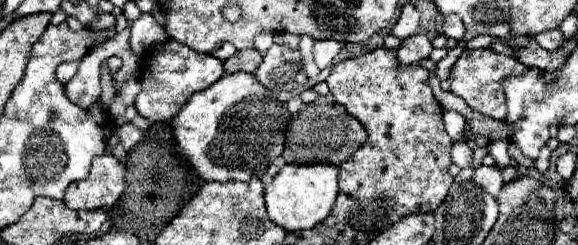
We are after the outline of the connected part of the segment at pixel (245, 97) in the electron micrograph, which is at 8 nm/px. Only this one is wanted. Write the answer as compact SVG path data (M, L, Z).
M236 72L236 74L226 74L222 76L218 82L214 82L210 88L206 88L204 92L196 92L190 96L190 102L184 104L184 108L178 112L178 116L172 120L172 126L174 126L174 136L176 136L176 146L178 146L178 152L194 166L194 170L198 172L198 176L206 182L228 182L228 180L250 180L252 176L262 176L264 170L282 154L284 150L284 134L286 134L286 126L290 122L290 112L286 108L284 102L276 100L272 96L272 92L264 86L260 86L260 82L254 80L254 74L248 74L248 72Z

